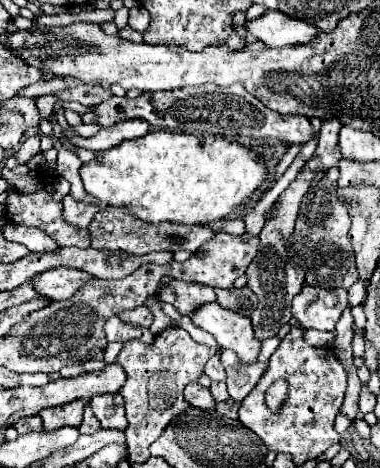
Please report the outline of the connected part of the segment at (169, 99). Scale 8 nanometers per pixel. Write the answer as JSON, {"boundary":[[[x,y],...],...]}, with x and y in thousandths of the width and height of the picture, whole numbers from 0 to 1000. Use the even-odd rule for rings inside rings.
{"boundary":[[[534,179],[524,188],[471,188],[450,197],[376,197],[366,209],[292,205],[255,226],[255,265],[292,269],[313,256],[376,252],[397,269],[492,286],[587,286],[597,299],[687,299],[729,295],[739,303],[797,308],[824,295],[818,265],[803,248],[745,248],[708,235],[687,214],[661,205],[634,179],[571,184]]]}

